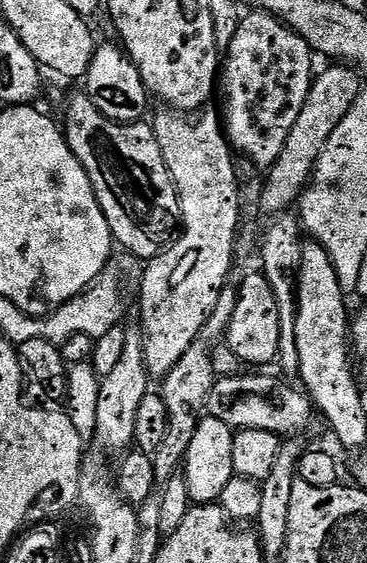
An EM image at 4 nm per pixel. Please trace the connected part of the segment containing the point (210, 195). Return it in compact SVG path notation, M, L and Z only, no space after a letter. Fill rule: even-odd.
M211 107L205 108L203 111L193 112L191 115L185 115L179 111L160 111L156 118L150 121L154 135L158 139L158 147L162 147L162 159L166 159L166 167L172 176L172 182L176 184L176 194L180 200L180 219L182 222L182 232L177 236L176 240L168 246L164 252L158 256L151 258L147 262L148 265L144 269L144 278L140 281L140 322L138 328L140 338L142 339L142 355L144 356L144 366L148 369L148 376L152 379L163 379L169 371L174 367L174 363L178 363L178 359L182 359L182 355L186 355L186 351L190 351L190 347L199 337L202 327L206 323L206 319L214 311L214 307L218 303L218 295L222 295L224 286L229 284L230 277L228 272L232 269L232 256L236 253L236 228L240 225L240 209L242 210L242 185L236 182L236 165L232 162L234 158L234 150L228 144L225 130L222 126L221 116Z

